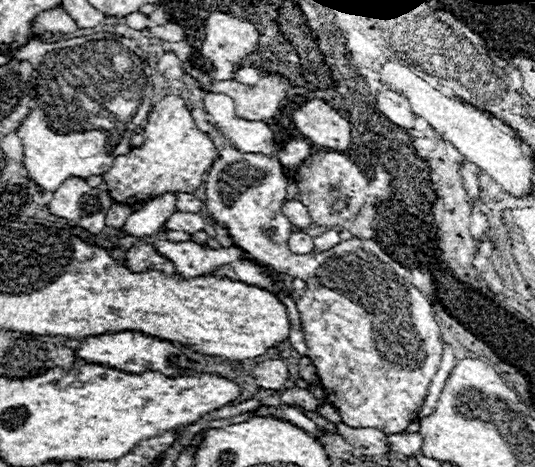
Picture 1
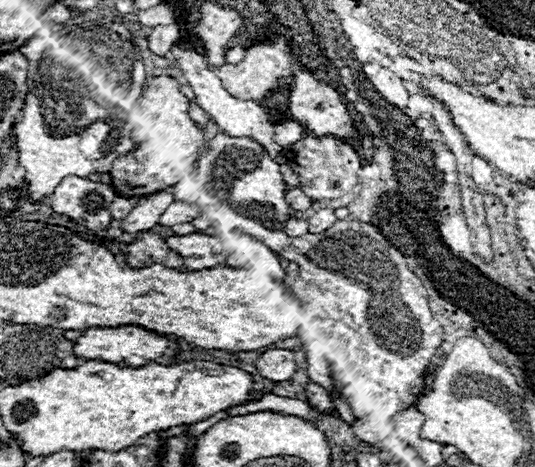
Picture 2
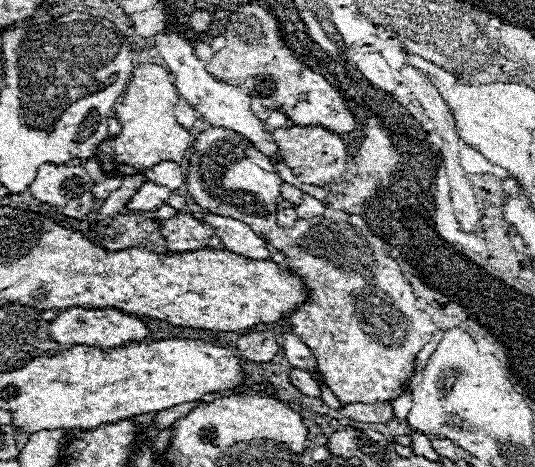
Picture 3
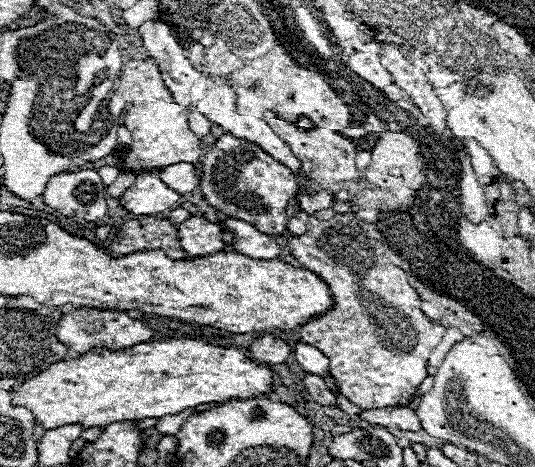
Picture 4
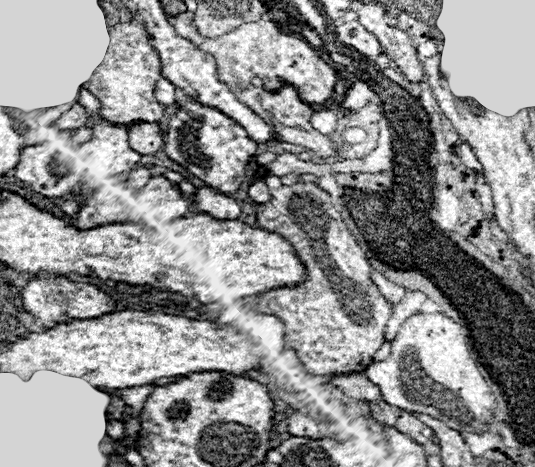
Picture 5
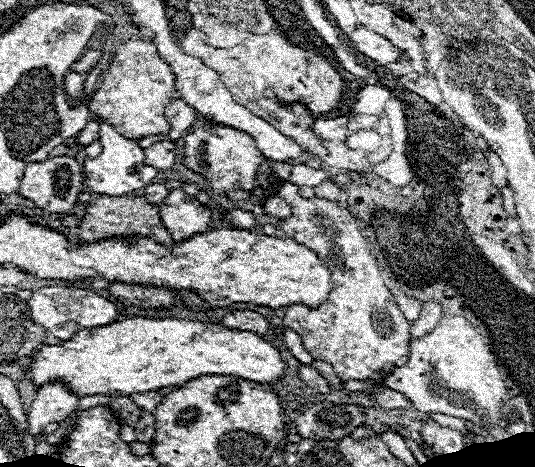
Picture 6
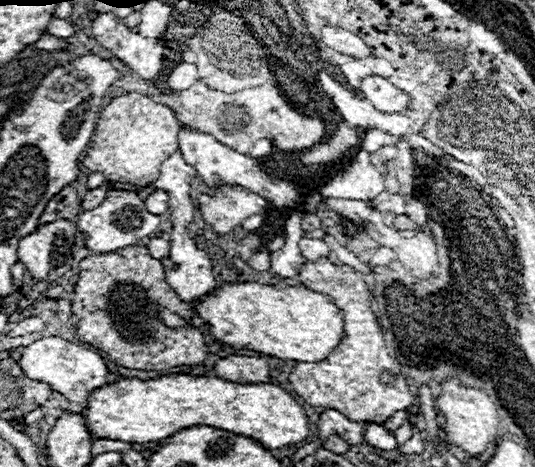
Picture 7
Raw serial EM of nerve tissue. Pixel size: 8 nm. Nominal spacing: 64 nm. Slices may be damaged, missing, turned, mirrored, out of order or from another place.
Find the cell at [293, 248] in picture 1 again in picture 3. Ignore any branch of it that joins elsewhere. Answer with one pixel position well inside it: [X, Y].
[286, 219]

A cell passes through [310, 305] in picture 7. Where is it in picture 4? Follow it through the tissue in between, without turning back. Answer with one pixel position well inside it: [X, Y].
[17, 255]

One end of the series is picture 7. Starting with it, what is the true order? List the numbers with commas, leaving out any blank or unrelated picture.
7, 6, 5, 4, 3, 2, 1

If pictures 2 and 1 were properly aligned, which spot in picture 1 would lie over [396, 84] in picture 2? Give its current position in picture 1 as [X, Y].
[405, 105]

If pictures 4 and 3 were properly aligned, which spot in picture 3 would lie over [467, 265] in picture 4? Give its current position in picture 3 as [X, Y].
[456, 263]

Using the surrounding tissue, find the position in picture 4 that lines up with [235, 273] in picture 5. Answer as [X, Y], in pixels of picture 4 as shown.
[279, 309]

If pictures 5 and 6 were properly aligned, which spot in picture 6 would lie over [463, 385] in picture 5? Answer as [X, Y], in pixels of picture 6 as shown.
[487, 387]

